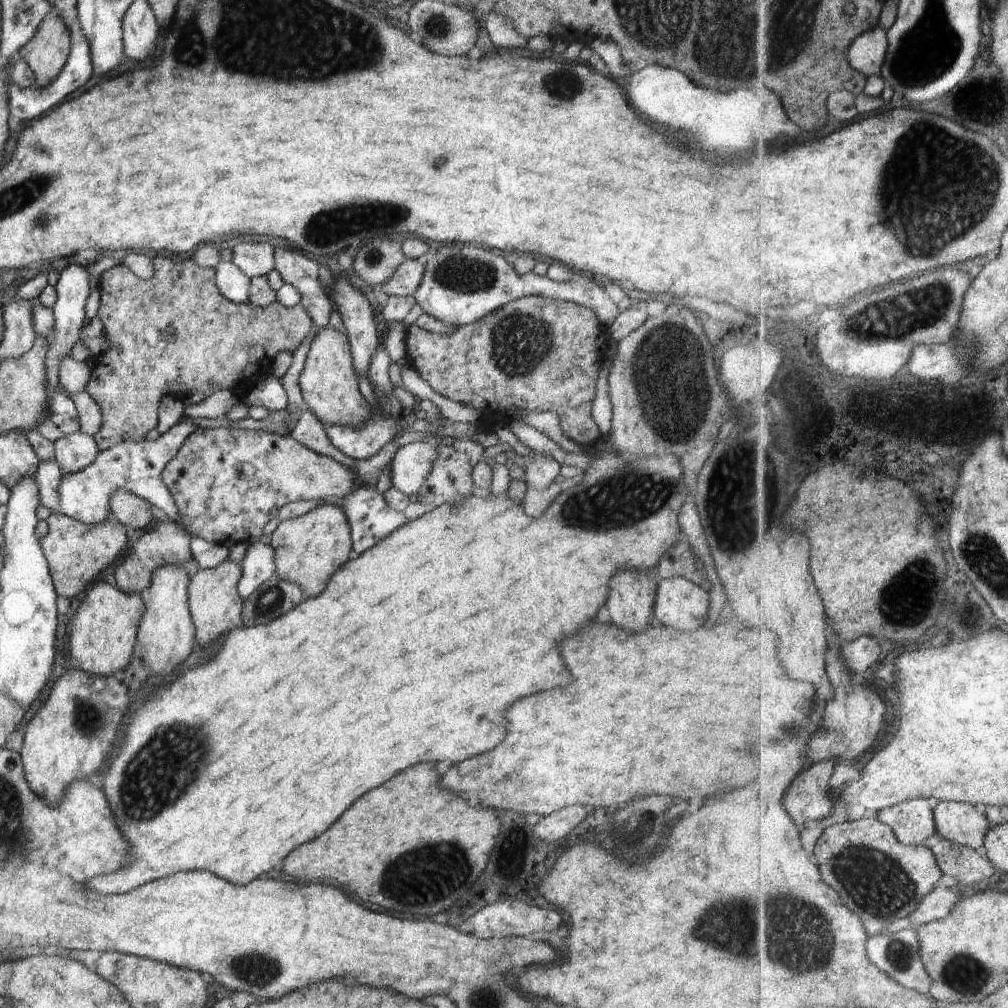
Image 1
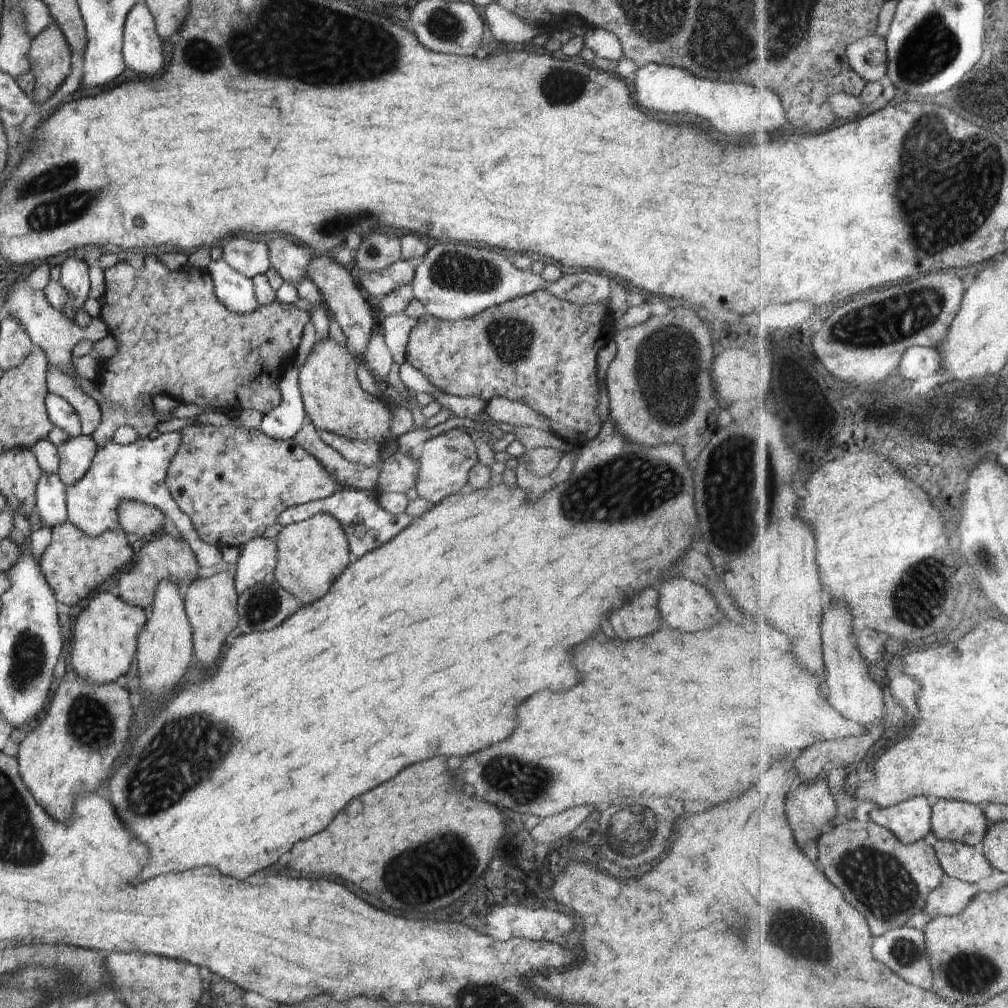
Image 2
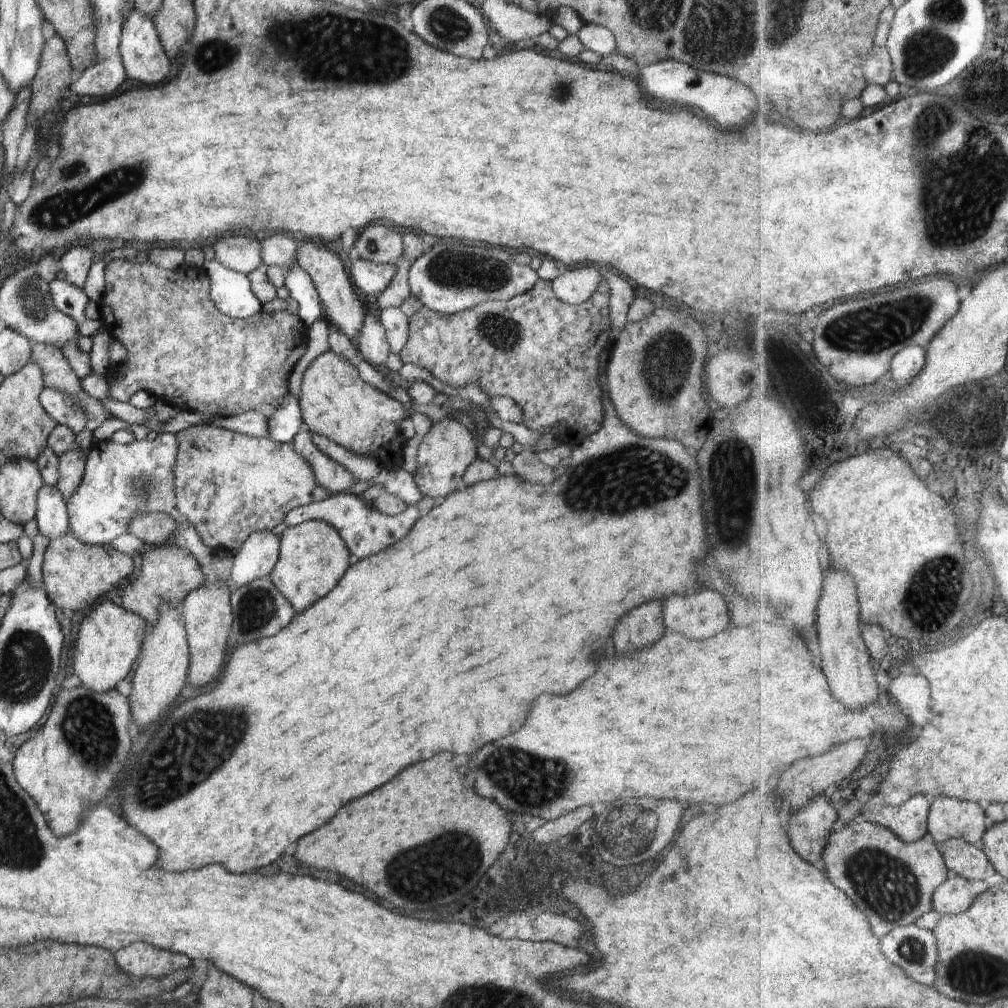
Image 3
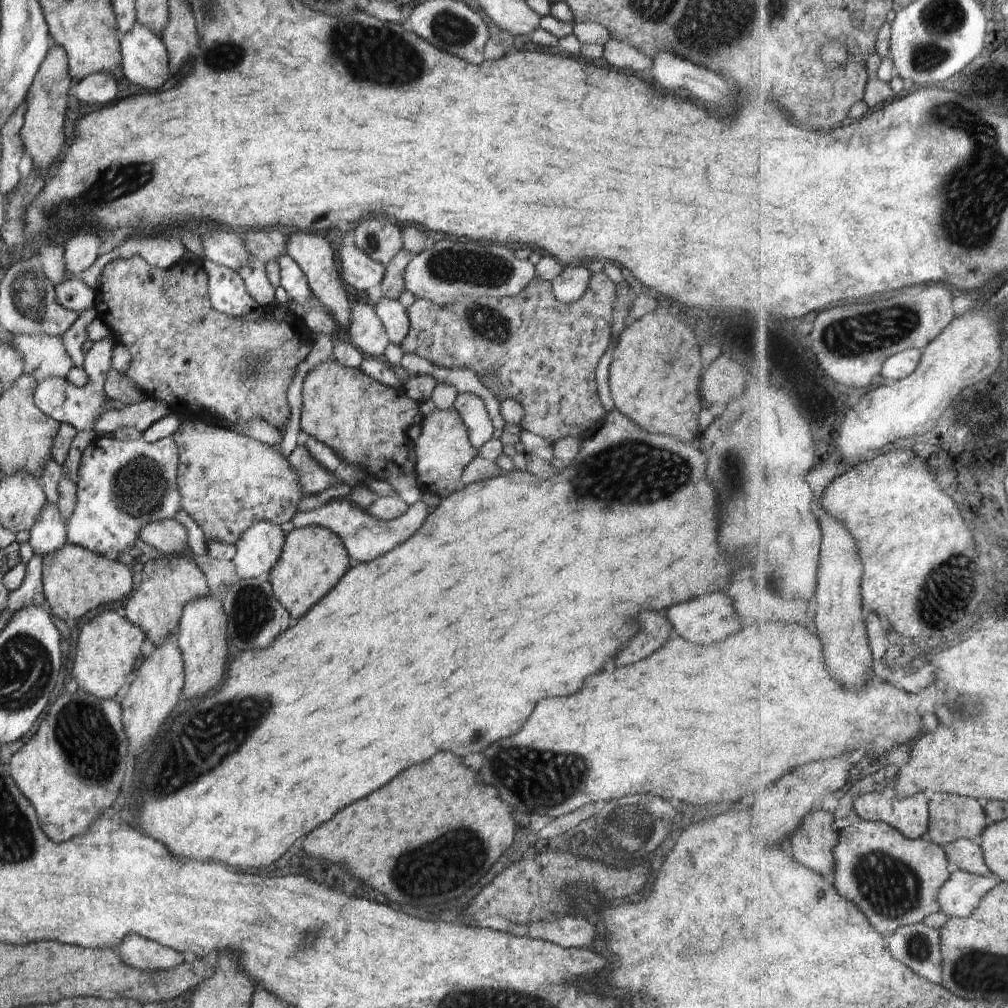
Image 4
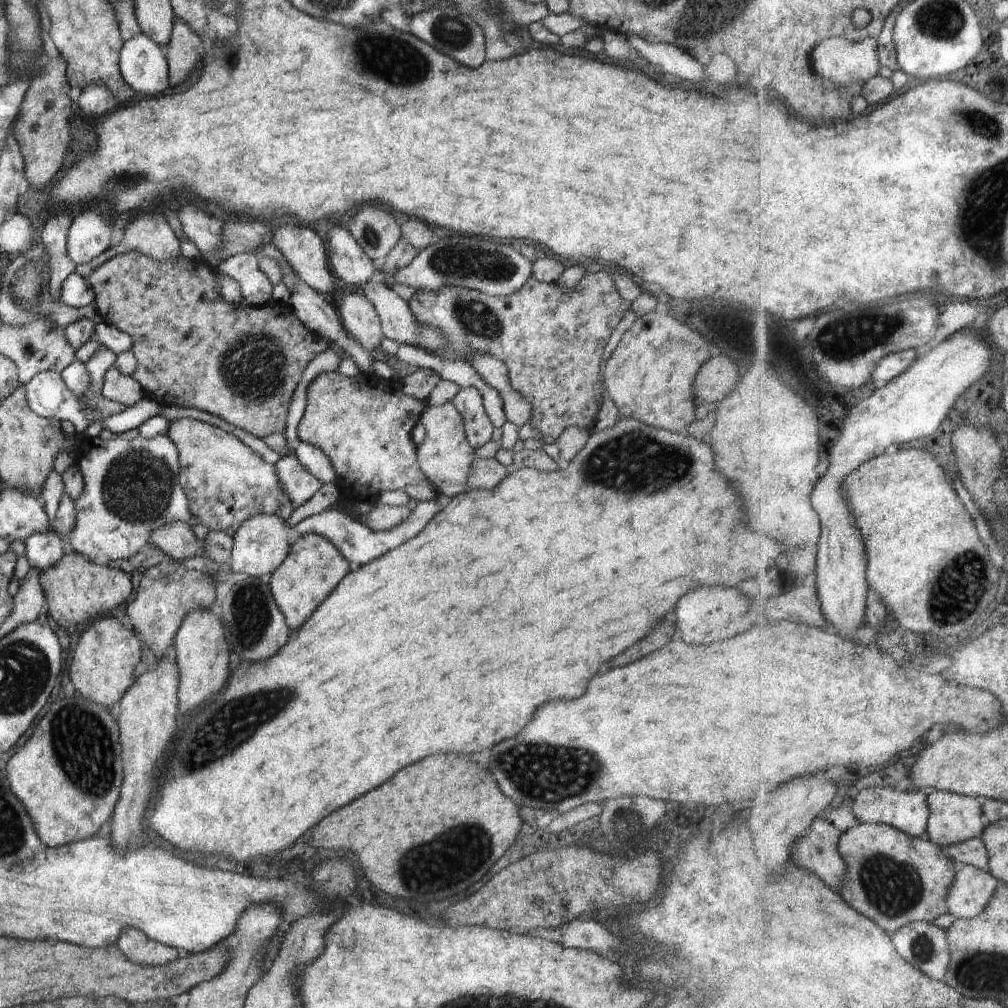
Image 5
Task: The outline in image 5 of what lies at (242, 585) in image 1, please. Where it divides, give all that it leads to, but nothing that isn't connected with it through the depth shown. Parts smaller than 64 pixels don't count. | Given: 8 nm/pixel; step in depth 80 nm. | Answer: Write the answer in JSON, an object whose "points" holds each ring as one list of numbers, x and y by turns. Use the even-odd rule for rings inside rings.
{"points":[[255,514,245,519,233,536,229,568,234,573,248,577,272,574,288,556,293,537,286,521,271,514]]}

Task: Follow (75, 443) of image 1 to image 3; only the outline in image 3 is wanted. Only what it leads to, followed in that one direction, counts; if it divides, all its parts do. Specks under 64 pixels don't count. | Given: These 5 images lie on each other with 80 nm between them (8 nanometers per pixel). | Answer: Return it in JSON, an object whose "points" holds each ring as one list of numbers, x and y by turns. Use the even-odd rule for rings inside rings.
{"points":[[73,447,71,451,59,458,59,479,56,486,66,502,68,502,69,498,76,492,80,482,82,482,86,453,87,450]]}

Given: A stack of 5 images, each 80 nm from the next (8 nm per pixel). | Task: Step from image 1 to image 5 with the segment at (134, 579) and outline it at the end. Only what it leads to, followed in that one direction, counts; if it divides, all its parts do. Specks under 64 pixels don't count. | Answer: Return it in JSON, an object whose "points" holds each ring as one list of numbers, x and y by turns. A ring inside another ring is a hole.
{"points":[[170,560,143,572,136,598,128,604,128,618,159,661,166,657,166,652,173,645,173,638,184,617,194,611,208,611,216,598,215,584,207,574,195,569,186,570,182,563]]}

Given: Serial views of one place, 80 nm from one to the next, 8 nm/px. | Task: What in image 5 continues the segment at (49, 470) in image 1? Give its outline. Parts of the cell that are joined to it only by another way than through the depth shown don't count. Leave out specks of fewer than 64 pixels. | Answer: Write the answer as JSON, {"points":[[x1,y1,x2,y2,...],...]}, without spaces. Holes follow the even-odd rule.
{"points":[[52,528,45,533,30,535,25,540,25,555,30,568,40,572,53,567,65,555,62,541]]}

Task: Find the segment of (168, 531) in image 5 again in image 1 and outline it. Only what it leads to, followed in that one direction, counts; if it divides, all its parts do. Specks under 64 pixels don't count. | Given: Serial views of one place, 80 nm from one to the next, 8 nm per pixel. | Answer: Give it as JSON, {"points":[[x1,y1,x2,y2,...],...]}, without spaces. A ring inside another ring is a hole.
{"points":[[118,488,118,490,110,492,108,502,110,502,110,513,124,527,144,531,156,522,150,504,132,492]]}

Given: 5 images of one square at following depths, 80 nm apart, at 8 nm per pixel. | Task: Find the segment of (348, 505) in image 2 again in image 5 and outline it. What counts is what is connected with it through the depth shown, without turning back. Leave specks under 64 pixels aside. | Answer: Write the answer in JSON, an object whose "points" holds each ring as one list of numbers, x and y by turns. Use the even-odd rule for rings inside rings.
{"points":[[432,499,431,501,418,502,416,508,401,525,389,531,373,531,365,524,361,524,358,520,354,520,354,518,344,513,341,508,334,506,321,513,306,517,306,519,290,528,289,534,293,538,303,537,312,533,322,535,327,541,334,544,348,562,356,562,356,564,364,566,364,564,376,560,378,556,386,554,388,550,392,550,392,548,396,548,396,546,408,542,410,538,414,538,418,532,424,530,424,526,441,510,442,506,440,500,435,501]]}

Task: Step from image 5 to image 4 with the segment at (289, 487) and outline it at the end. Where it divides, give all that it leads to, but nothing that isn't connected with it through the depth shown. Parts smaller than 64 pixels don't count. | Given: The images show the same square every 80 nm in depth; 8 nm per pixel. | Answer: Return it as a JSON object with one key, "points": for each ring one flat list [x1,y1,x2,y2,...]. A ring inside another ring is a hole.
{"points":[[298,445,296,450,286,458,297,474,301,490,306,495,322,492,334,486,336,482,342,483,332,476,334,472,330,472,326,466,322,466,316,458,313,459,302,445]]}

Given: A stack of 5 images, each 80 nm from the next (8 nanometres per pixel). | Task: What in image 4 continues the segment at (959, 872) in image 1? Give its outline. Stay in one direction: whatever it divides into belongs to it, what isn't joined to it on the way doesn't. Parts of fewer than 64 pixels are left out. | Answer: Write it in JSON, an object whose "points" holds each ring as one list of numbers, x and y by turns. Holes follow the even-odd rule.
{"points":[[960,839,945,846,953,868,964,869,984,876,991,875,981,840]]}

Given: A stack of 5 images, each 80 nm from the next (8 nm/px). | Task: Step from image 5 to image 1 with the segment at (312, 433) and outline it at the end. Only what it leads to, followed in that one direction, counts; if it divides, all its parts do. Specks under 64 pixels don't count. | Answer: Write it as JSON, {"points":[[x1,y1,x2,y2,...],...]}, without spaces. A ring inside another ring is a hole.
{"points":[[327,327,324,330,320,329,318,335,312,340,304,368,298,378,298,386,300,386,305,402,304,408,310,409,311,413,314,414,324,426,340,425,353,429,363,429,372,420,373,408,362,396,357,379,348,337,338,330]]}

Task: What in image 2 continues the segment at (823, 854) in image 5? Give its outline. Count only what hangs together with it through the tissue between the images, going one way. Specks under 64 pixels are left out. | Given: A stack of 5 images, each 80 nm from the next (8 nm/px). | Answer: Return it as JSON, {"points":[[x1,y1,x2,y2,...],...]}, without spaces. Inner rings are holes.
{"points":[[796,780,788,796,788,810,798,842,802,842,802,846,810,844,822,835,822,828,838,816,838,804,830,792,830,782,822,780,816,786,804,786]]}

